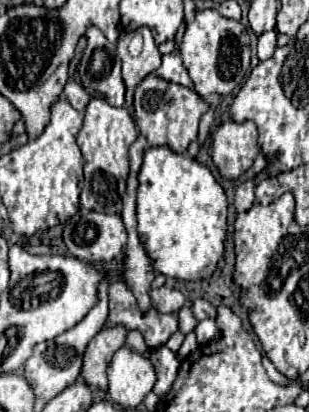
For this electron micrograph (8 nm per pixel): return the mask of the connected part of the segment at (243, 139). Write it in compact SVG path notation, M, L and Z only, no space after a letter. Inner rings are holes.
M226 121L212 137L212 161L226 179L238 179L246 173L258 153L258 129L250 121Z

